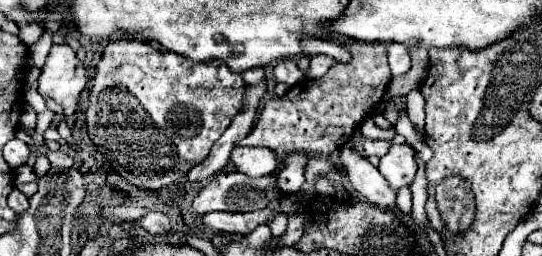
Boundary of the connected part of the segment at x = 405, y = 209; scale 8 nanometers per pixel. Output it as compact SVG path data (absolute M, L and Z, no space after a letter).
M410 185L398 189L398 195L396 195L396 207L398 207L398 209L400 209L405 215L411 213L412 191L410 191Z

